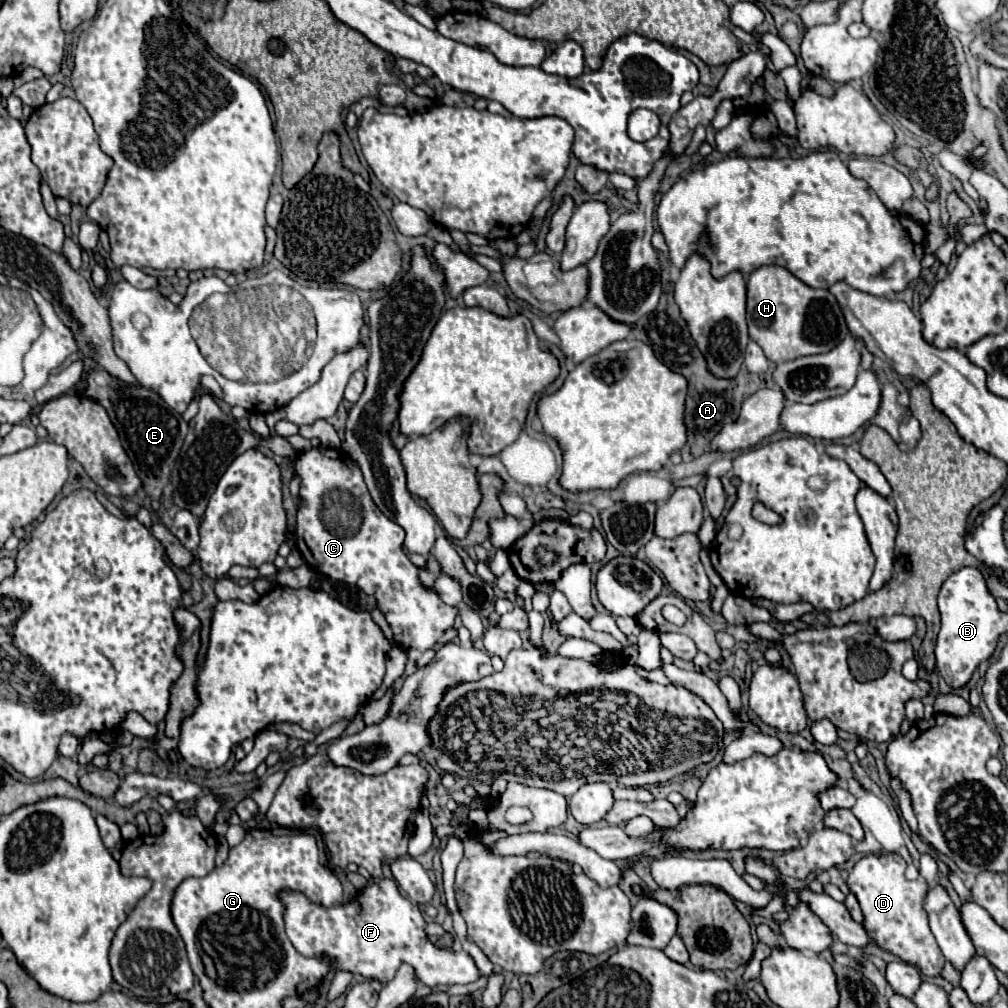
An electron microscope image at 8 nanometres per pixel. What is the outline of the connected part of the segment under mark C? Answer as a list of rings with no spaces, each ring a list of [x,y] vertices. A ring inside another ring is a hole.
[[[310,448],[308,452],[298,454],[296,458],[296,476],[300,476],[300,506],[298,506],[298,522],[296,522],[296,536],[298,536],[298,550],[302,552],[306,564],[326,574],[336,582],[346,582],[358,586],[362,592],[376,596],[378,608],[386,616],[388,624],[394,630],[394,644],[400,648],[416,648],[420,652],[432,648],[438,638],[454,624],[458,610],[454,606],[446,606],[434,590],[428,590],[418,580],[418,568],[410,562],[410,558],[402,552],[404,544],[404,530],[388,520],[378,506],[372,502],[366,482],[362,478],[362,470],[356,462],[342,450],[336,448]]]

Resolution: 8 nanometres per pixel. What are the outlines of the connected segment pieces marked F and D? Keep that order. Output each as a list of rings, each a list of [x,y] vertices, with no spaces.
[[[390,878],[374,880],[356,890],[356,896],[350,902],[330,908],[292,890],[282,890],[278,898],[284,902],[284,926],[292,946],[306,958],[328,956],[330,964],[336,964],[336,970],[386,984],[396,976],[396,970],[404,962],[414,968],[416,980],[430,988],[468,984],[480,976],[468,952],[438,948],[430,942],[424,932],[426,922],[418,904],[402,896],[396,882]]]
[[[898,854],[864,856],[850,870],[848,888],[858,898],[864,914],[864,930],[882,950],[916,966],[924,976],[938,976],[946,964],[946,958],[940,954],[924,910],[924,894],[928,894],[928,884],[922,878],[914,882],[906,880],[904,870],[906,862]]]

